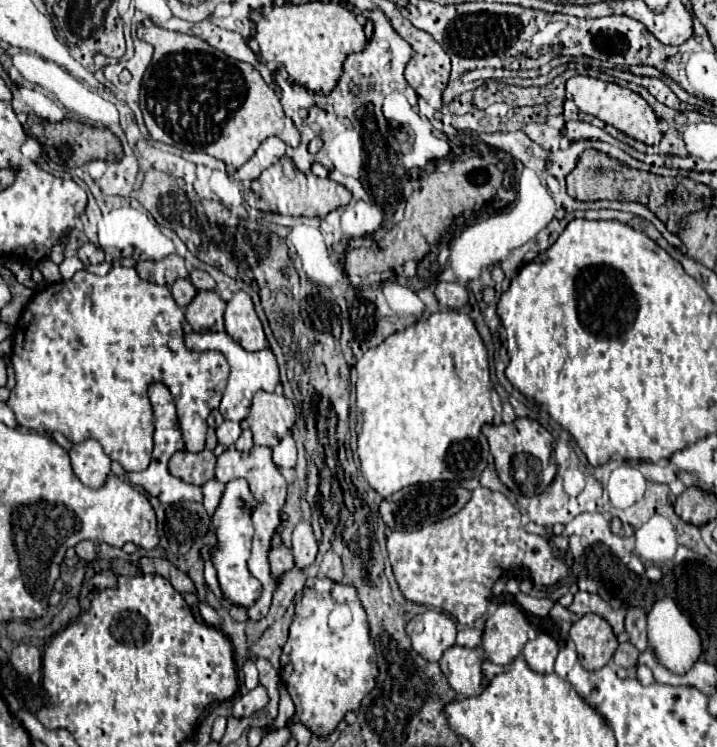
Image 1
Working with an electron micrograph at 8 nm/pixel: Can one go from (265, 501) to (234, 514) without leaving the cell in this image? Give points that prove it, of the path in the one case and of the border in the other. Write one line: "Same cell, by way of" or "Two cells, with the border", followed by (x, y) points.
Two cells, with the border (226, 484), (235, 479), (247, 480), (249, 491), (256, 501), (256, 509), (251, 512), (255, 528), (251, 550)

